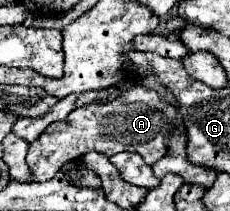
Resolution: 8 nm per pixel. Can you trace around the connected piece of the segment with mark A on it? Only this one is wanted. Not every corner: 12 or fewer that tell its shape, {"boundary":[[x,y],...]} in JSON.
{"boundary":[[143,84],[29,144],[33,180],[91,150],[165,154],[177,108]]}

